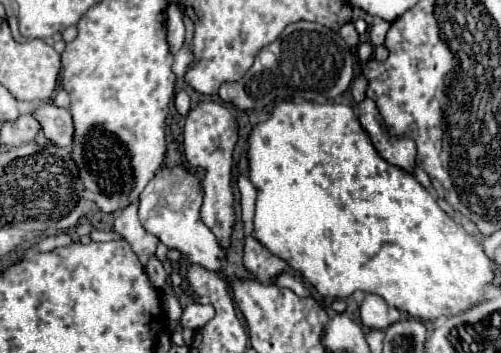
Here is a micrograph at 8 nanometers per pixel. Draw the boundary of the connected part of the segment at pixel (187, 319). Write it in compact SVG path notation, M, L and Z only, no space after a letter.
M191 304L183 310L183 316L181 316L181 324L183 328L191 328L191 330L197 330L199 326L205 326L211 318L215 316L215 308L213 306L207 306L207 304Z

